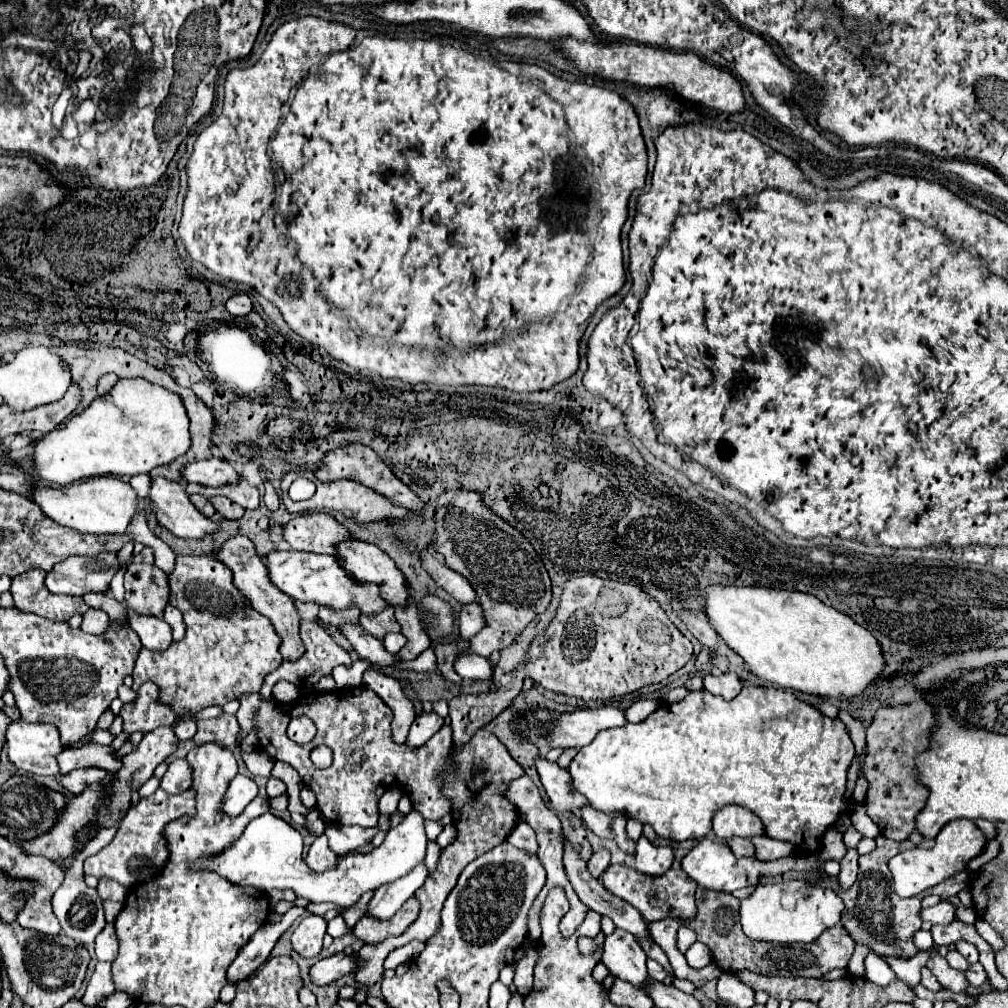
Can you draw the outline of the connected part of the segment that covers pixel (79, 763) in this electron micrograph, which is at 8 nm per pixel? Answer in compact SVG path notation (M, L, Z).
M86 743L82 747L66 747L66 751L58 755L58 765L62 773L70 773L80 767L100 767L116 773L122 769L122 759L116 757L112 745Z

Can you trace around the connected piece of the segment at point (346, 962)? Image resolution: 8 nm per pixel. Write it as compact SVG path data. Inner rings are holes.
M336 953L332 957L318 959L310 967L312 983L318 987L328 987L330 983L340 979L342 975L350 973L356 967L356 959L358 959L356 955L346 955L346 953Z

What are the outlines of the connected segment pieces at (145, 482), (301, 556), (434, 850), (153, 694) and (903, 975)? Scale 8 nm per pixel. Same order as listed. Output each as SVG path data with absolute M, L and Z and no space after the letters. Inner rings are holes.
M136 475L136 477L132 477L132 479L130 479L130 485L132 485L132 489L138 493L138 497L140 497L140 499L142 499L142 497L148 497L150 483L152 483L150 475Z
M272 551L266 555L270 581L290 595L294 601L302 603L316 603L320 607L328 607L334 611L344 611L358 607L362 615L376 615L382 613L388 603L380 595L380 587L376 583L358 583L338 567L334 555L314 555L314 553L298 553L298 551Z
M430 841L428 843L428 853L426 853L426 867L428 867L428 873L432 875L436 871L436 865L438 865L438 857L440 857L440 847L436 841Z
M144 683L138 689L138 699L126 703L122 713L124 731L152 731L158 727L171 726L176 721L176 713L168 703L160 701L160 688L154 683Z
M934 945L932 949L920 951L912 961L908 959L908 961L904 961L904 963L898 965L898 967L892 965L894 959L884 959L884 961L894 969L894 973L900 977L900 981L904 981L904 983L908 983L908 985L918 985L918 983L920 983L920 971L926 967L926 963L930 961L932 953L938 953L938 947L936 947L936 945Z

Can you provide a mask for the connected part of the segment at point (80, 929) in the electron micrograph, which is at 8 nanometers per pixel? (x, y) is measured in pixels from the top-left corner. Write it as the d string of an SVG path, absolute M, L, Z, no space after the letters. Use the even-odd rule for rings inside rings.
M78 859L78 863L70 869L70 873L66 873L64 883L58 887L58 891L52 897L52 907L54 913L62 925L62 933L68 935L70 939L74 939L76 943L88 947L94 943L96 935L104 929L106 921L104 921L104 911L102 911L102 899L98 897L98 891L88 887L84 883L82 877L82 861Z

